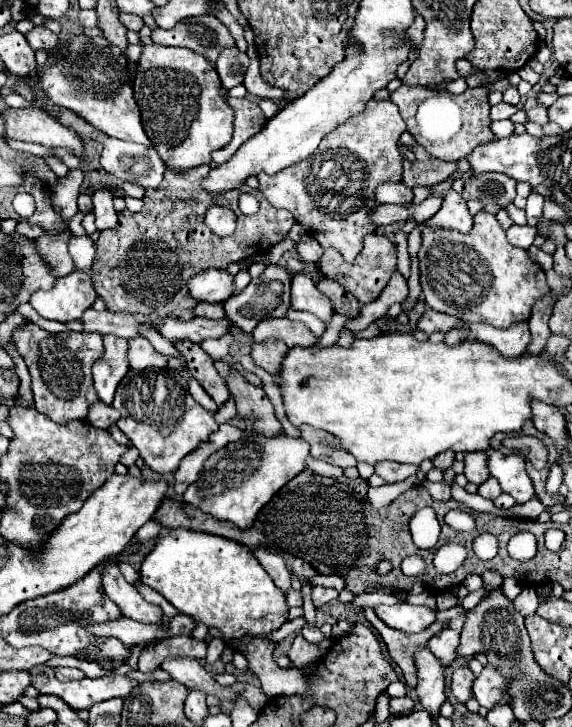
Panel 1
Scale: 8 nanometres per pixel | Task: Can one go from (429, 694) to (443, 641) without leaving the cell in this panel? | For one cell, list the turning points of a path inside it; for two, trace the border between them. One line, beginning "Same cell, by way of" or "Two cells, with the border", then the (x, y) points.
Two cells, with the border (427, 645), (430, 649), (430, 652), (432, 652), (432, 654), (436, 656), (438, 660), (440, 660), (442, 666), (445, 667)

